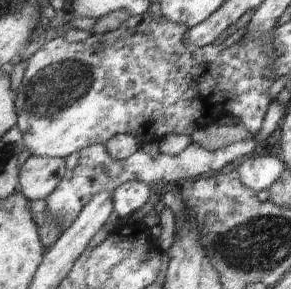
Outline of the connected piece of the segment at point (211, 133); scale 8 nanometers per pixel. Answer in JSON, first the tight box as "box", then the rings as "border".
{"box":[192,124,251,150],"border":[[[208,124],[192,134],[192,141],[200,146],[206,146],[211,150],[220,150],[224,146],[230,146],[234,142],[251,138],[249,130],[242,124],[236,126],[218,126],[218,124]]]}

